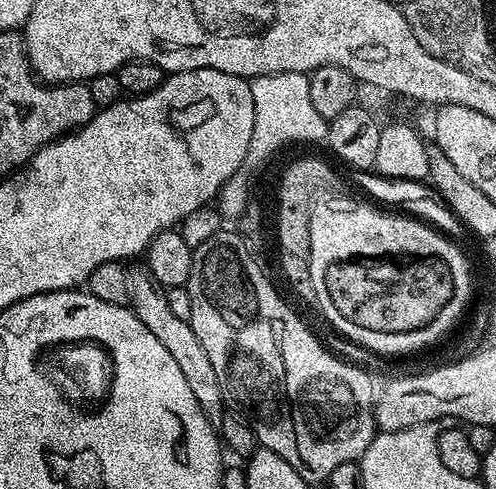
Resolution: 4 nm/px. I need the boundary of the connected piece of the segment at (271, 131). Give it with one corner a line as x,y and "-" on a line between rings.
303,71
291,73
271,73
270,75
258,75
250,82
251,101
255,101
255,121
257,126
252,130
251,143
248,146
248,155
245,158
248,166
257,165
271,158
277,151
293,143
303,141
324,142
328,138
328,120
321,117
311,102
311,85
309,75

